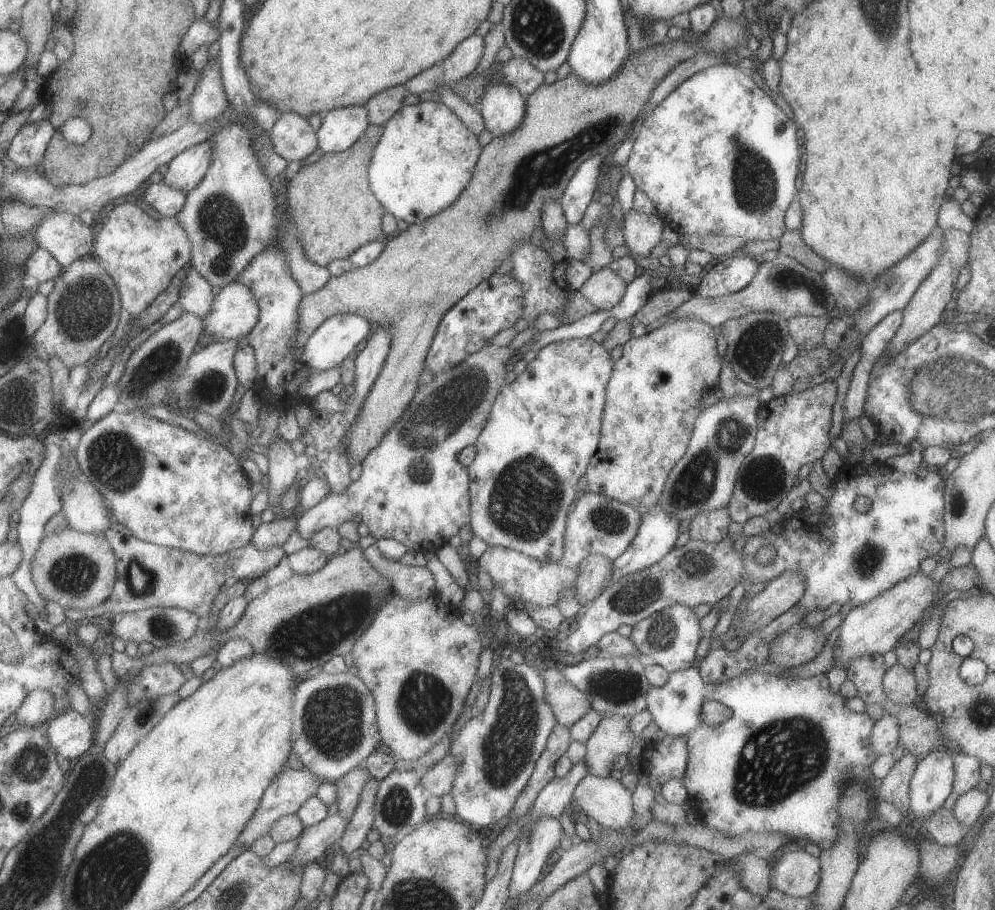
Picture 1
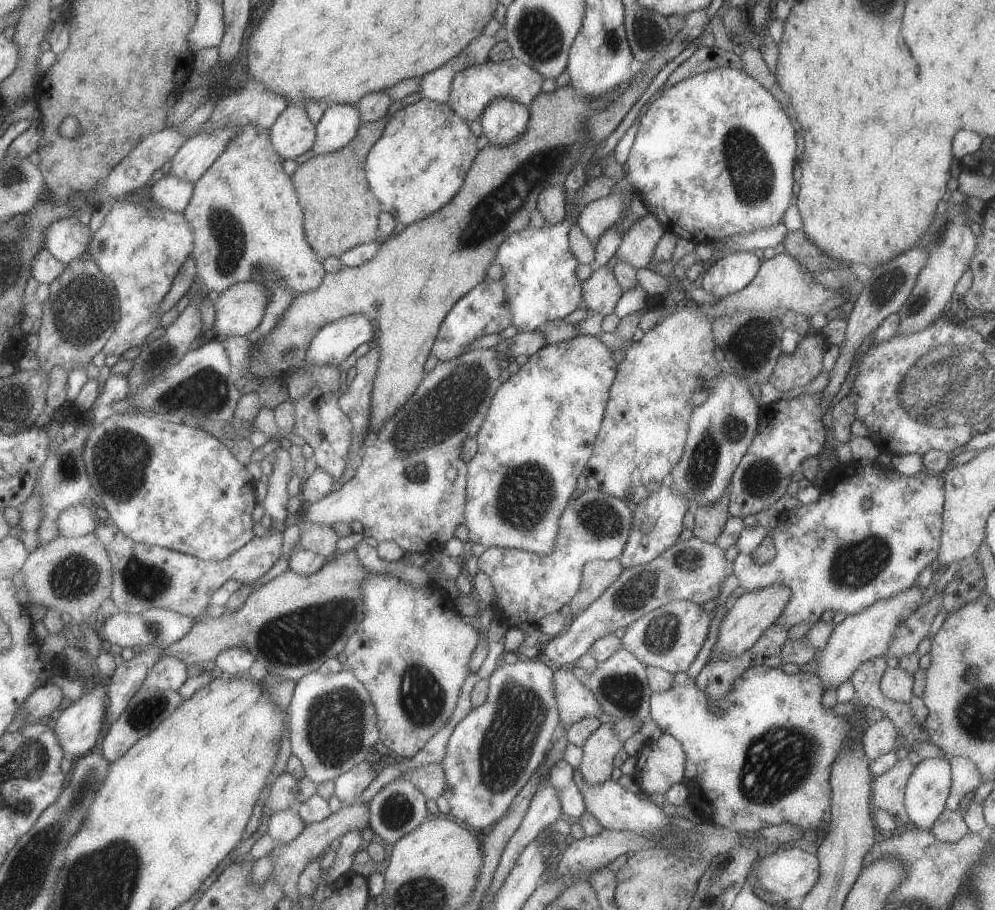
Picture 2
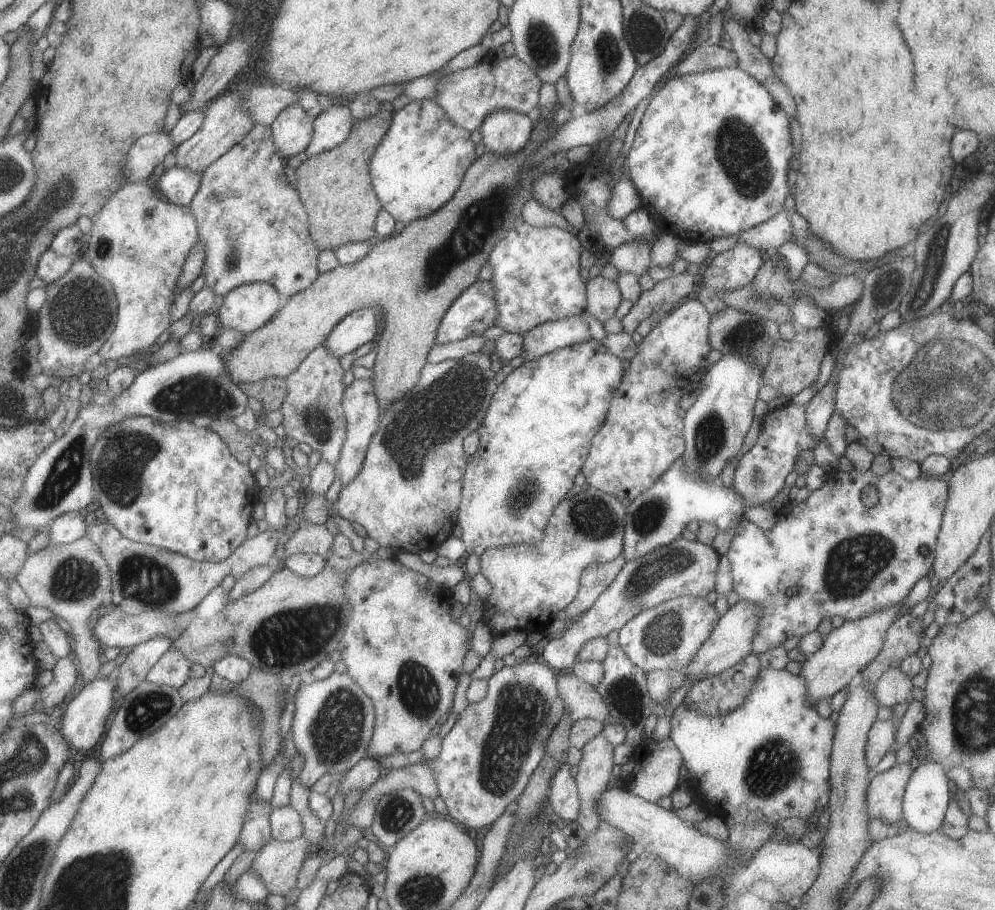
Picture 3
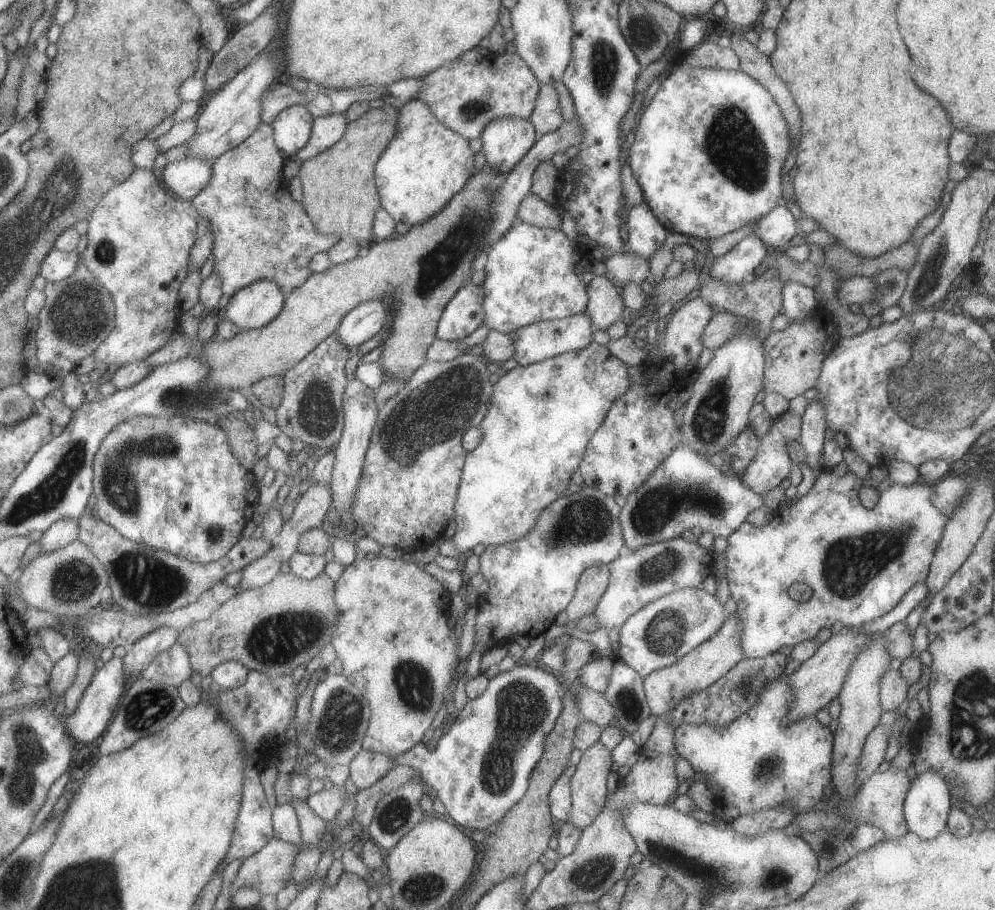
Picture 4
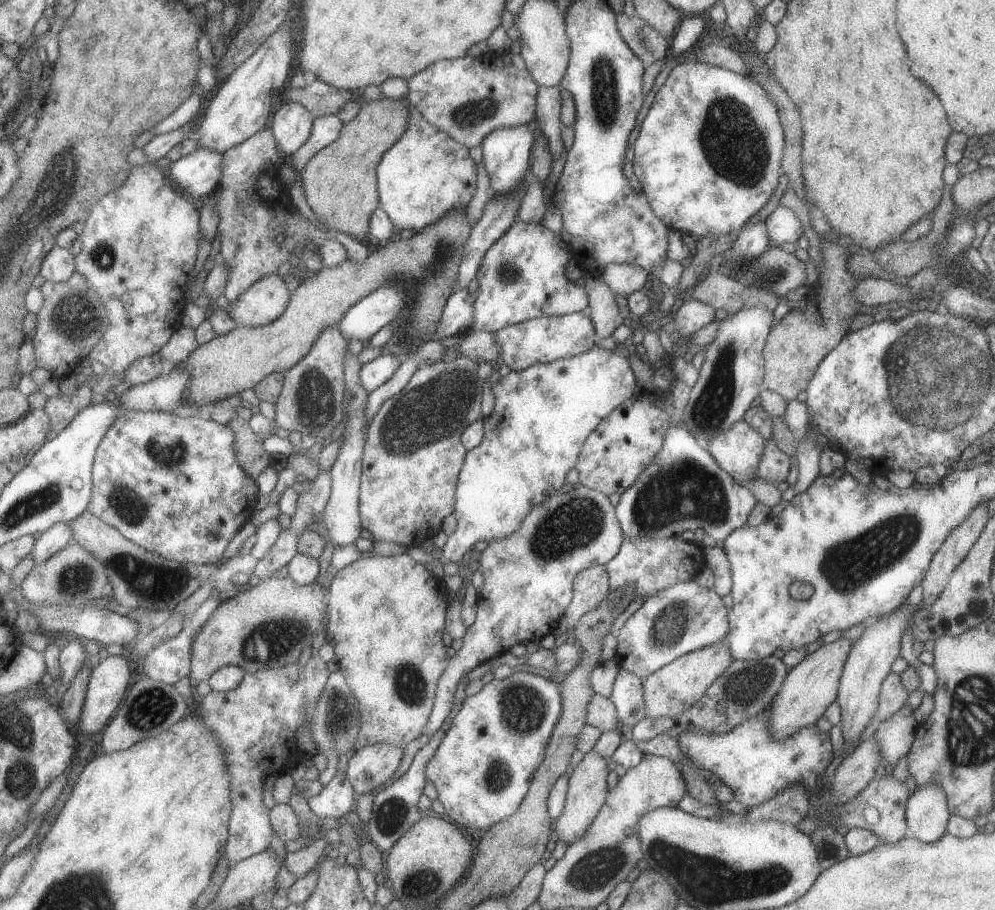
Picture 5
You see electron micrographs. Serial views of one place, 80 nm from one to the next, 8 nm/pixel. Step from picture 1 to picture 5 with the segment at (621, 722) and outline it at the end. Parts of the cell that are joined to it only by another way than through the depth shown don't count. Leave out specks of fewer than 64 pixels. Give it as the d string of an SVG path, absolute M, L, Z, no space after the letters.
M590 751L584 755L583 760L574 767L574 771L569 778L567 790L567 799L565 809L556 822L556 832L559 839L567 842L570 846L576 842L585 832L586 829L594 822L598 811L604 806L608 796L608 785L606 777L610 772L608 761L610 758L604 758L596 751Z

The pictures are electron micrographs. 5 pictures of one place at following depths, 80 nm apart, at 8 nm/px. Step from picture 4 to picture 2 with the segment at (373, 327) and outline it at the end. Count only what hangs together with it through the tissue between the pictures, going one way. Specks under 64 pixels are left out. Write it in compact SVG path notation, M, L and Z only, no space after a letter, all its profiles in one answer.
M348 315L326 323L312 339L305 360L321 367L341 364L364 342L374 341L374 326L366 315Z

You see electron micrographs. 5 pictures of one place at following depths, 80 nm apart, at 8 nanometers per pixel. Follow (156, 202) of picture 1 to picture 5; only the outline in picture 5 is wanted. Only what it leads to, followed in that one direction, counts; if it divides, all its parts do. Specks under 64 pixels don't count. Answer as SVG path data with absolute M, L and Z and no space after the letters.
M196 149L172 161L166 169L168 178L184 192L199 199L214 193L219 184L223 156L208 149Z

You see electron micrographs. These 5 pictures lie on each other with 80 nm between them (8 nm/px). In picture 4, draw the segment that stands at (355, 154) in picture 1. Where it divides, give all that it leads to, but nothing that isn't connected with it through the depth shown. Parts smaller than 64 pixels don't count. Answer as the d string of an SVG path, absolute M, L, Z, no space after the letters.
M387 104L382 108L370 109L358 120L348 122L344 136L336 144L302 163L298 175L303 186L302 204L316 232L338 237L340 240L350 237L358 243L372 239L374 217L381 207L381 198L375 181L375 164L394 136L398 115L399 109Z

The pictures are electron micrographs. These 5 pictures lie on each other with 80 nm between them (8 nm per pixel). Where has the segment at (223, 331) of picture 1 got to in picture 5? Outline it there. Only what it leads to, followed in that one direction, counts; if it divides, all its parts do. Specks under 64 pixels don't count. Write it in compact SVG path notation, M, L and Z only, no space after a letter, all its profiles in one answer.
M266 275L245 293L230 302L229 315L244 327L259 327L274 322L286 310L292 291L278 275Z

